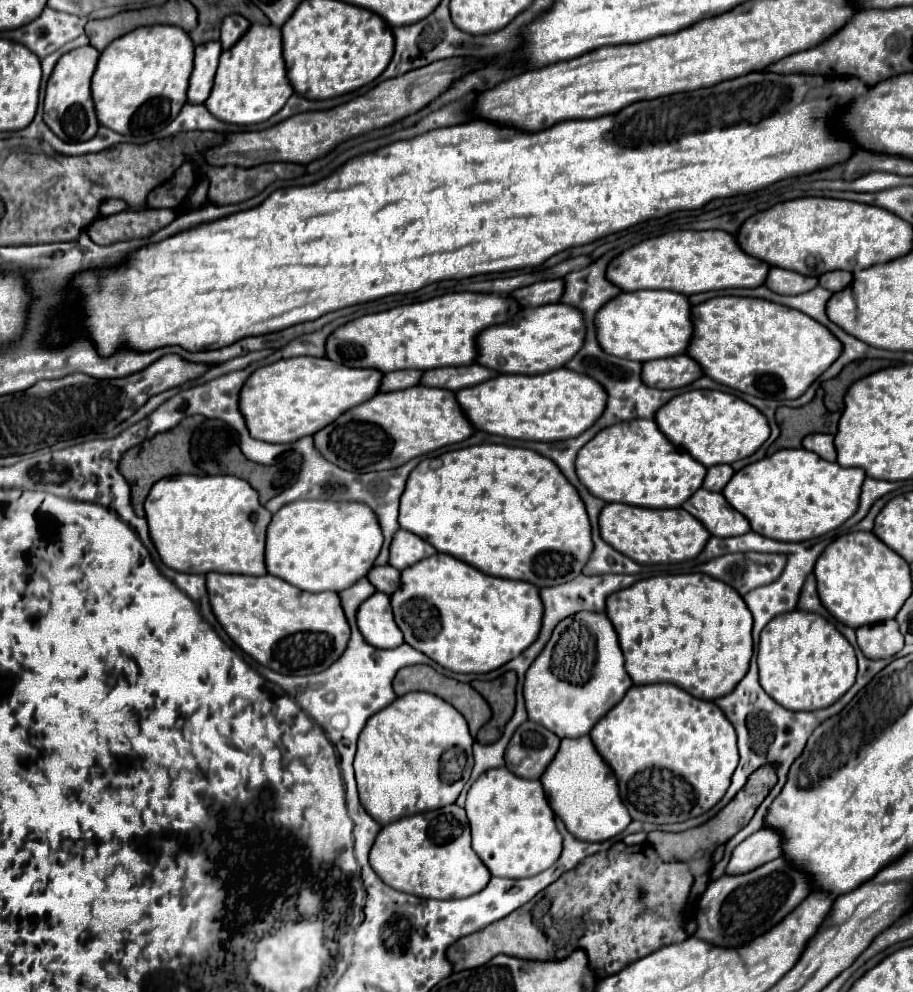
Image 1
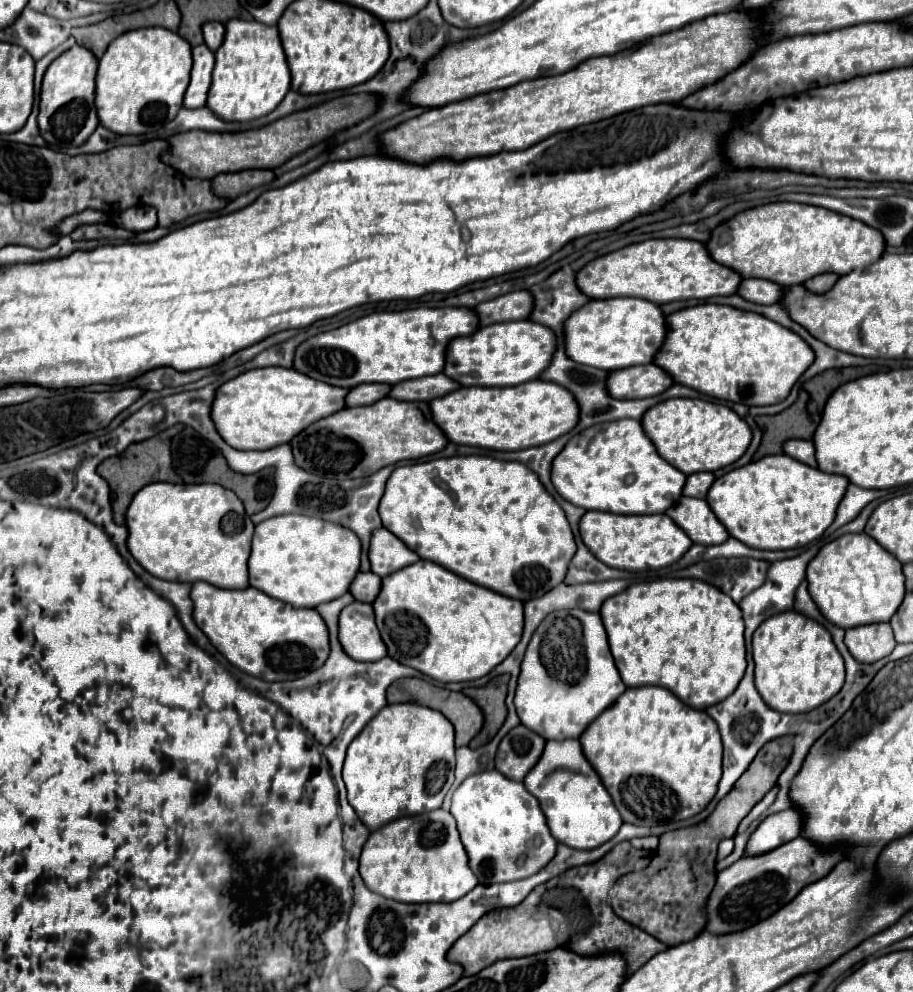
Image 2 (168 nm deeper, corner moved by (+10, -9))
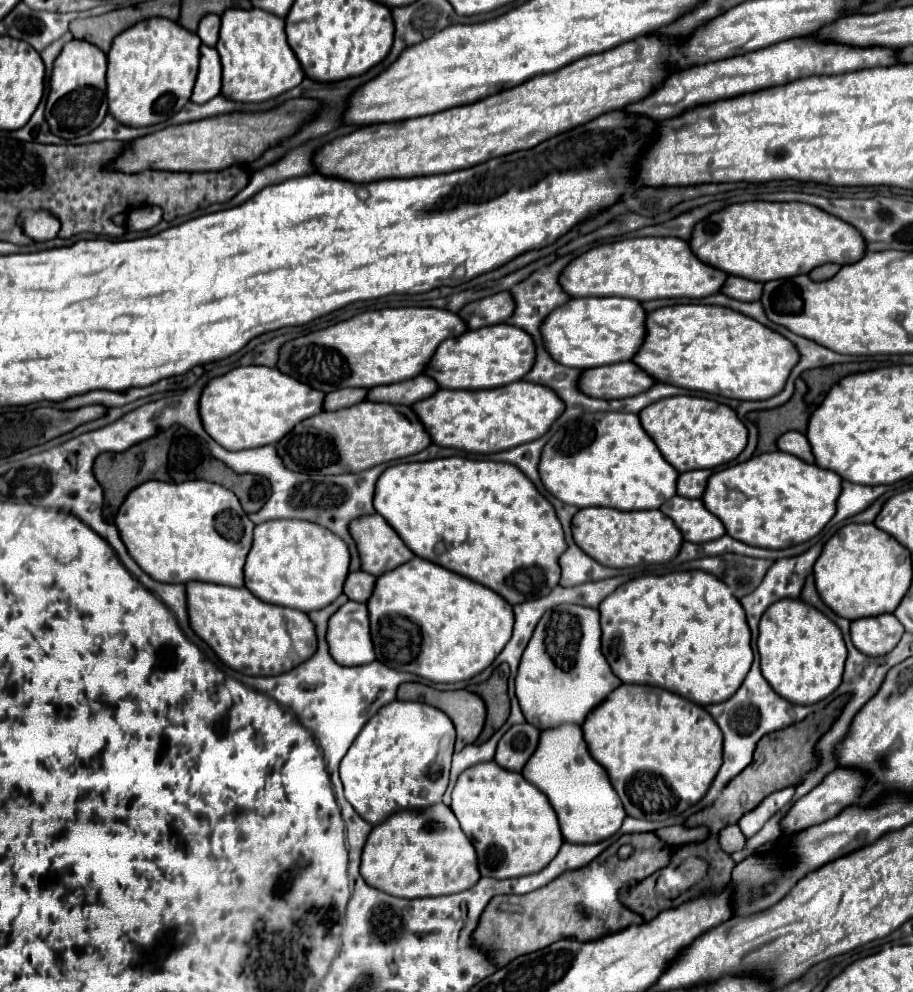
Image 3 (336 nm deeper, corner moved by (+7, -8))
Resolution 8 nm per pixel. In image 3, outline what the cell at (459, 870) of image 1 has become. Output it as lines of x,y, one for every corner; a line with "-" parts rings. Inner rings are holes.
444,803
420,811
398,811
368,835
360,875
370,887
394,897
438,897
474,887
480,879
476,851

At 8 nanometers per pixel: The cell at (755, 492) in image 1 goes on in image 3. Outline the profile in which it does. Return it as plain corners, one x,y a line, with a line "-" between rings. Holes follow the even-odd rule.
774,451
756,455
744,463
714,473
702,497
726,527
726,533
742,543
764,549
786,549
816,537
836,513
842,477
818,465
808,465
794,455

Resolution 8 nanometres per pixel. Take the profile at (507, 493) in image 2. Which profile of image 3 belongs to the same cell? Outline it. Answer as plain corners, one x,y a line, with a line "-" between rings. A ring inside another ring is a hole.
446,457
392,465
376,483
374,509
402,537
414,555
496,591
512,605
544,597
560,581
558,559
568,549
562,523
552,503
540,495
532,481
510,463

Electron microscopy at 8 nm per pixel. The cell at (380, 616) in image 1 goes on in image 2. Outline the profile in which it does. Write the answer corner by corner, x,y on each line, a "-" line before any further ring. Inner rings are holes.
351,602
339,614
339,642
353,660
373,662
385,658
385,644
381,644
371,604

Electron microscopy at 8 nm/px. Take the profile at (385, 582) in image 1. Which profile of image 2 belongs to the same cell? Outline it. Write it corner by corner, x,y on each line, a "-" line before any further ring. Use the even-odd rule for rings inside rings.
359,572
355,576
355,580
351,582
349,586
349,592
353,594
355,600
359,602
373,602
379,594
379,588
381,588
381,578
373,572

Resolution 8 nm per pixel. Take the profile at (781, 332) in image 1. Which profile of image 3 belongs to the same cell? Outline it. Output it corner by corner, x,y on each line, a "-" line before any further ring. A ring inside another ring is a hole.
688,303
648,313
644,347
634,361
662,383
740,401
764,401
784,389
798,357
794,343
744,313

